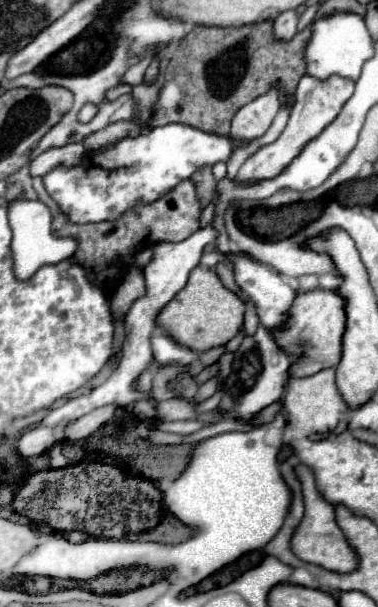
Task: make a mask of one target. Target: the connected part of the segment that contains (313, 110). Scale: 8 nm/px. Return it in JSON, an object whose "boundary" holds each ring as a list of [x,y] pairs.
{"boundary":[[[303,73],[295,89],[295,103],[293,103],[293,111],[291,111],[285,131],[275,143],[261,147],[253,157],[249,157],[247,163],[239,169],[237,179],[239,181],[261,181],[261,179],[271,179],[279,175],[291,163],[291,159],[301,151],[301,147],[309,139],[319,135],[319,131],[337,117],[343,103],[353,95],[353,89],[355,89],[355,81],[339,77],[339,75],[331,75],[329,79],[317,79],[309,73]]]}

